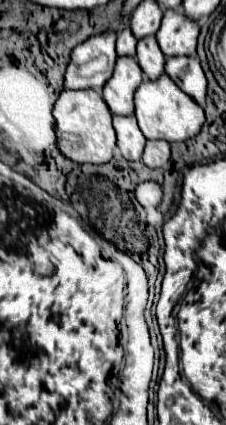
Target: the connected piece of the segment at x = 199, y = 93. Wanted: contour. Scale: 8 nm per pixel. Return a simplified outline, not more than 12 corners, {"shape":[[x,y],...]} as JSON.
{"shape":[[167,58],[165,72],[205,106],[207,78],[197,58]]}

